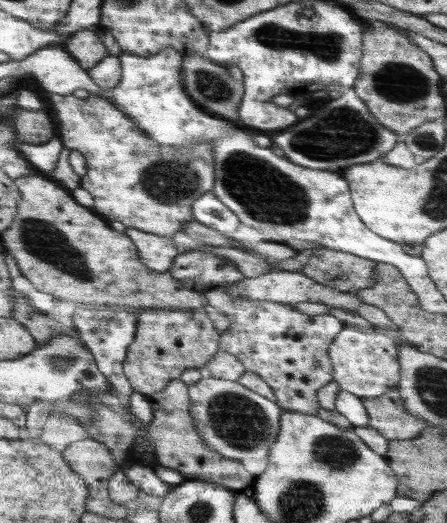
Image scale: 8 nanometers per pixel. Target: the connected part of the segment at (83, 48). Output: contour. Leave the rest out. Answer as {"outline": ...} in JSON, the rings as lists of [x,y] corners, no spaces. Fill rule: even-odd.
{"outline":[[[84,29],[73,33],[63,45],[71,57],[76,59],[79,66],[85,70],[96,66],[109,55],[106,46],[100,42],[98,35],[96,35],[93,29]]]}

